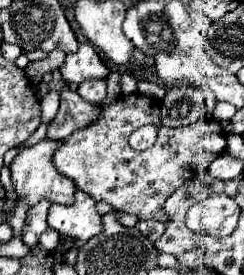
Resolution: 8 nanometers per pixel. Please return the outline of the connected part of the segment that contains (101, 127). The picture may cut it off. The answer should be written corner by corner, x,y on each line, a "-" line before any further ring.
131,94
119,96
115,102
101,104
99,108
101,114
97,122
75,130
61,140
61,146
53,154
55,168
95,200
103,200
115,210
135,214
139,220
165,222
163,204
173,190
193,178
199,168
209,168
225,150
225,132
221,126
213,118
199,118
199,122
183,128
159,128
153,148
137,152
129,146
129,136
139,126
159,124
157,100
143,94

